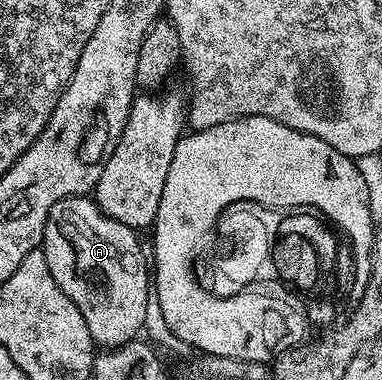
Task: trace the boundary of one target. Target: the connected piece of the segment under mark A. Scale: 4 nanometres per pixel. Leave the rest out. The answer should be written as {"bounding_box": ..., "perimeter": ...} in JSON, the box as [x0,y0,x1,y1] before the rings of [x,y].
{"bounding_box":[41,195,153,351],"perimeter":[[[87,195],[61,199],[49,211],[43,228],[41,248],[53,279],[57,279],[57,287],[61,287],[61,291],[65,291],[65,295],[69,295],[73,303],[77,303],[89,327],[89,335],[95,340],[96,346],[107,351],[120,349],[136,340],[147,321],[147,297],[149,301],[149,286],[153,277],[149,272],[148,254],[146,257],[139,246],[139,237],[140,234],[125,223],[105,216]]]}

